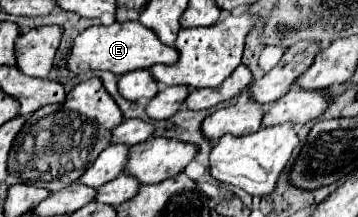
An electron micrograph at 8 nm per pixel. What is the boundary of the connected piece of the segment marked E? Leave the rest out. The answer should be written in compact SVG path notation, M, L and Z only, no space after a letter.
M125 21L125 23L111 23L111 25L93 25L85 29L73 43L71 57L67 59L67 67L73 73L87 73L87 71L111 71L115 75L123 75L135 69L149 69L155 63L173 65L179 59L175 47L161 43L149 27L141 25L139 21Z

